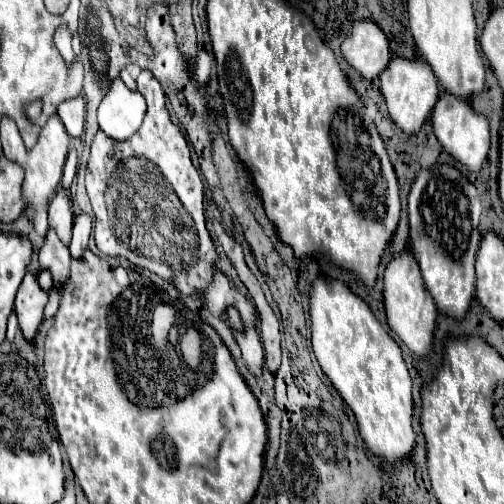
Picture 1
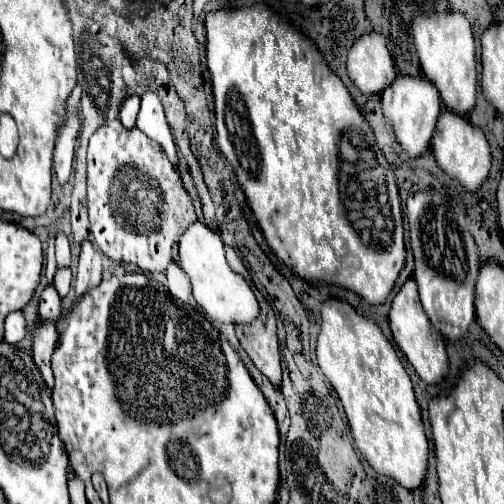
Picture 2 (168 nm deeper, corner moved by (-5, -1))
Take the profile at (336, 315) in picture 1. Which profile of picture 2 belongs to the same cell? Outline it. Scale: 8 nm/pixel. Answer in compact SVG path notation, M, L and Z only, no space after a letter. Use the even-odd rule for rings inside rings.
M329 299L321 305L317 363L345 407L351 435L361 455L377 473L397 479L407 489L417 489L425 477L429 443L413 383L391 341L347 301Z

